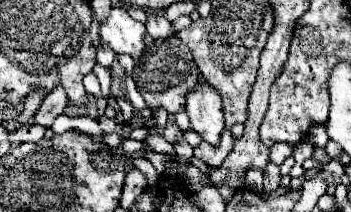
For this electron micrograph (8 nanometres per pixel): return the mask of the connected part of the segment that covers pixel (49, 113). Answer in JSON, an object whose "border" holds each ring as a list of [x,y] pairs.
{"border":[[[56,86],[56,88],[44,98],[40,110],[34,114],[34,122],[40,124],[40,126],[44,126],[44,128],[48,128],[58,114],[64,114],[64,108],[66,108],[66,106],[68,106],[66,90],[62,90],[60,86]]]}

